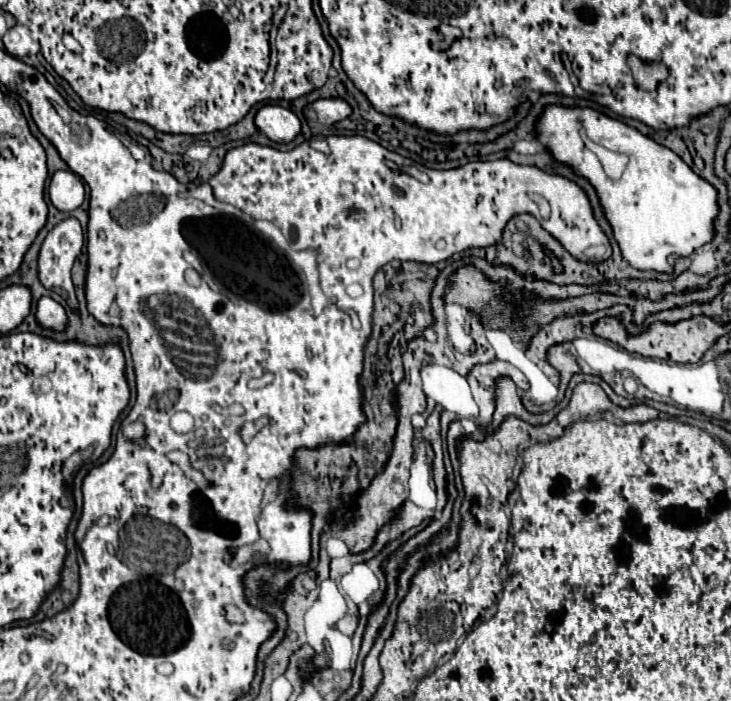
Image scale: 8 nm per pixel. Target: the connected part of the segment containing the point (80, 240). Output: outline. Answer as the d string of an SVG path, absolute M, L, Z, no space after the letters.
M69 217L55 225L41 247L39 265L73 265L75 257L81 253L85 243L81 223Z

